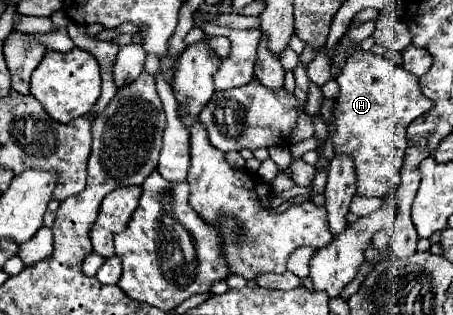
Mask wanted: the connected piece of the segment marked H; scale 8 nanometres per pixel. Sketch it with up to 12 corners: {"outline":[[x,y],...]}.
{"outline":[[354,47],[336,75],[334,155],[356,195],[400,185],[418,77]]}

